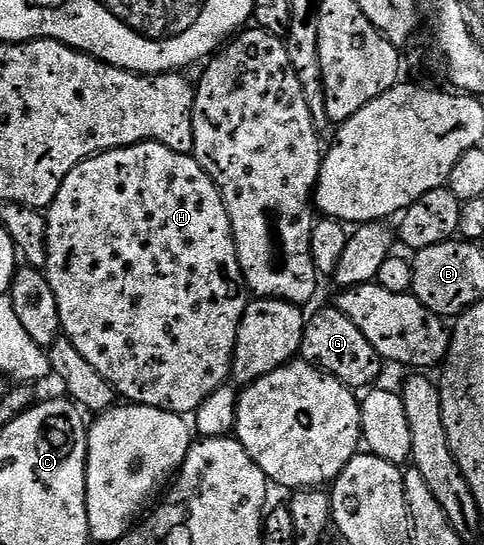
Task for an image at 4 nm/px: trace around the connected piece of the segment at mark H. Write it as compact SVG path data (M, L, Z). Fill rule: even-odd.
M158 141L125 143L94 152L80 161L63 179L59 195L49 204L45 213L47 223L47 251L45 252L45 278L55 291L55 303L59 303L59 319L64 336L75 343L75 347L101 375L113 384L126 402L150 405L182 415L196 414L197 409L217 389L230 380L233 371L239 323L248 307L251 294L239 263L239 255L233 238L233 227L225 200L217 184L205 174L205 169L196 157L180 149L161 145Z

